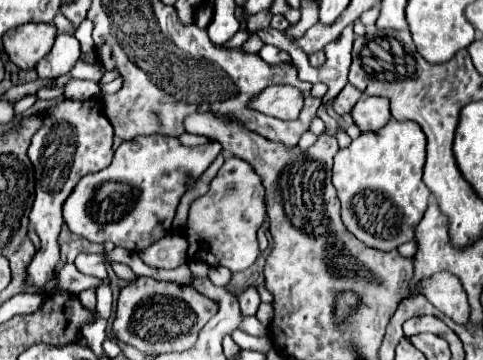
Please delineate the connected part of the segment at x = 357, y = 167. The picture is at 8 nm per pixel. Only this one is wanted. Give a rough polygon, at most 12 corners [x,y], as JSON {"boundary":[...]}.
{"boundary":[[390,120],[334,158],[342,222],[366,246],[414,238],[426,136]]}

